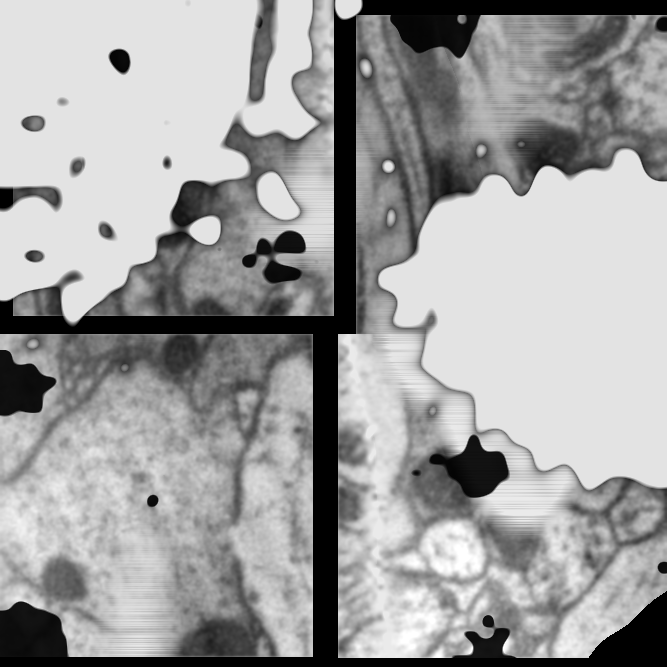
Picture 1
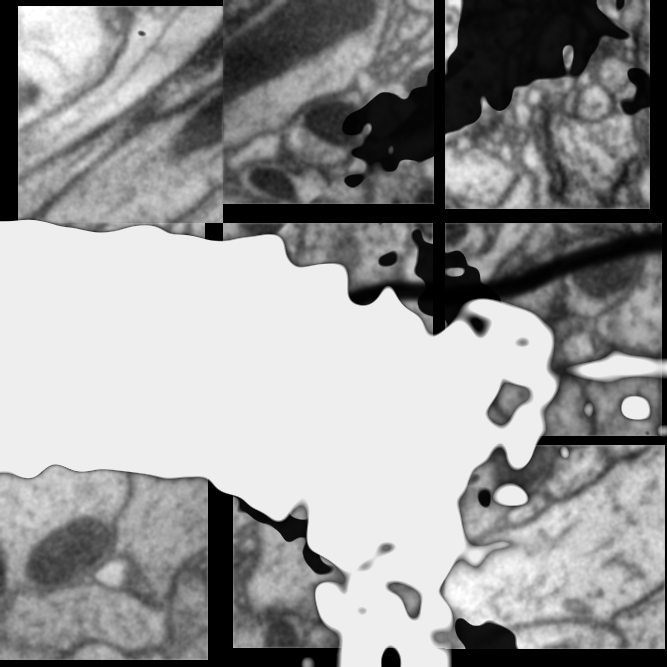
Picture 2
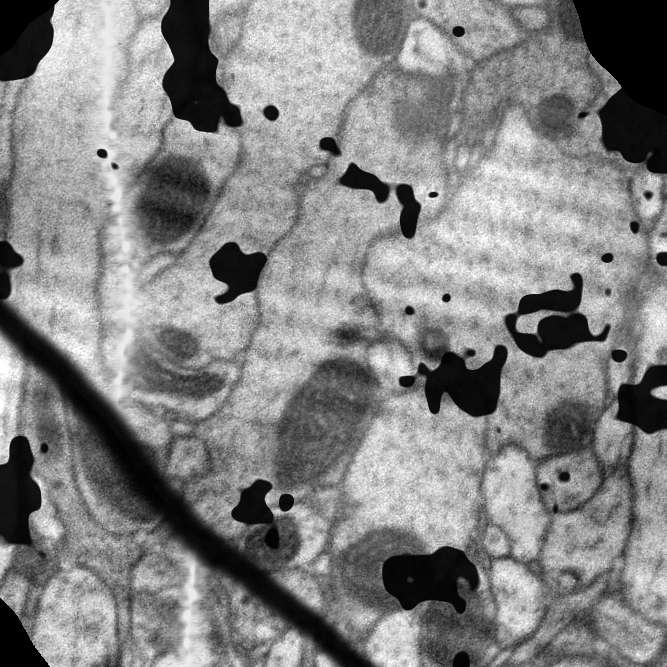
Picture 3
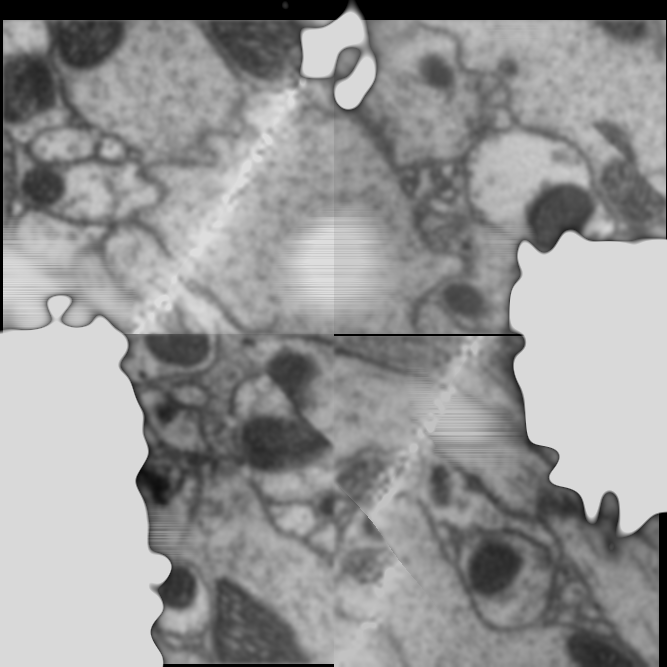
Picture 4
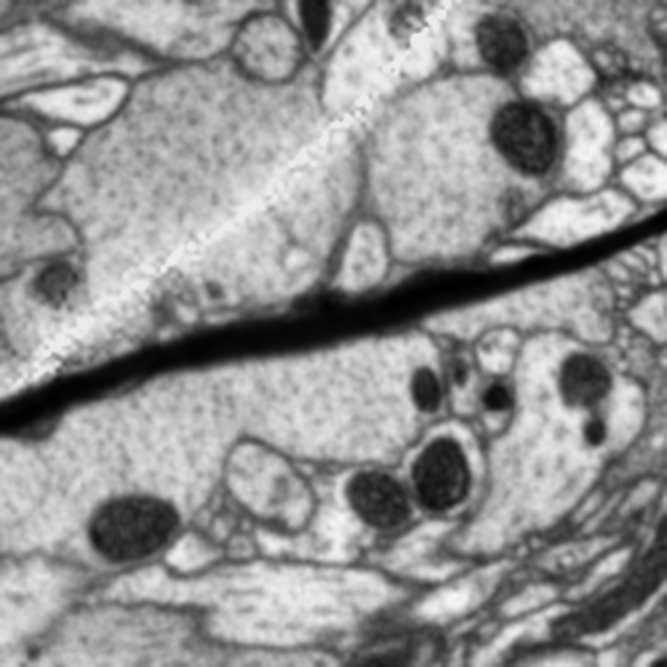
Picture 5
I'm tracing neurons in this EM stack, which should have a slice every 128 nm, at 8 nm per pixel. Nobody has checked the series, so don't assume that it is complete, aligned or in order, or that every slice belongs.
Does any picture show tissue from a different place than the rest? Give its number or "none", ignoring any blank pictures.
none

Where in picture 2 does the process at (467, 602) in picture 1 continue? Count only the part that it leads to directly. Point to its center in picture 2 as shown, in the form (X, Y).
(532, 160)

